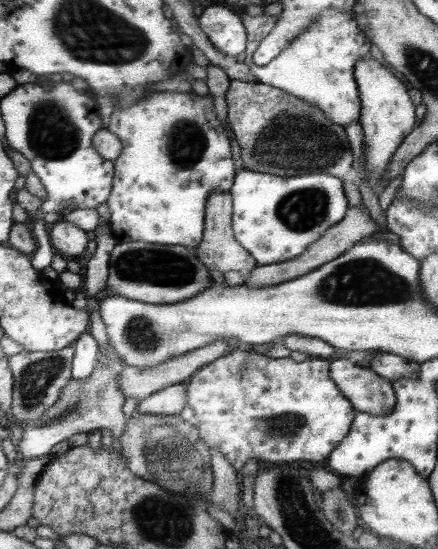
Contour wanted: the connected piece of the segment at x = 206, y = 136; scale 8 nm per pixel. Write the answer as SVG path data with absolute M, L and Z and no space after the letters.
M156 93L142 99L141 102L135 104L129 109L117 109L111 118L107 129L119 136L124 143L125 151L123 155L116 161L116 180L114 181L114 192L108 202L110 213L112 214L112 228L116 236L122 242L144 241L152 244L161 245L182 245L190 249L199 247L203 234L205 232L206 205L210 201L210 197L216 191L229 192L233 188L233 175L235 173L235 163L231 157L231 141L225 135L225 129L219 124L219 118L215 116L212 110L213 98L207 95L200 97L193 93Z

